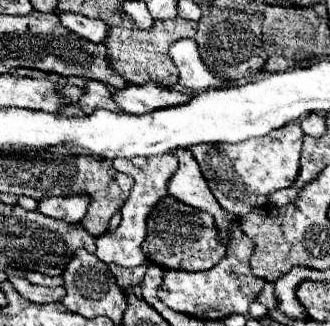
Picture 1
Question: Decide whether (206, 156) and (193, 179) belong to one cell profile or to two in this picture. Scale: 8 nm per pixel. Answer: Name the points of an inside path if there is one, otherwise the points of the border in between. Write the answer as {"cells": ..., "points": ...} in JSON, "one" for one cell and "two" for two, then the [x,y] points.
{"cells":"two","points":[[189,148],[189,151],[193,153],[197,163],[200,165],[209,189],[219,202],[219,205],[227,213],[238,218]]}

